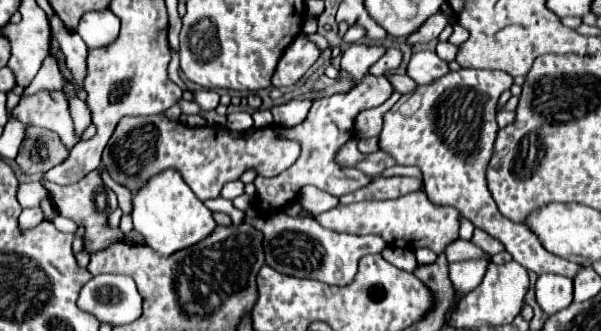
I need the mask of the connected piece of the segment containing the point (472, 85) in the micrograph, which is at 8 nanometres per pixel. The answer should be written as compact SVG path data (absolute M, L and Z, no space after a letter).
M497 69L449 71L433 83L417 85L411 93L401 95L385 113L379 149L393 155L399 165L417 165L425 177L427 197L433 203L459 209L475 227L499 239L511 257L527 271L575 277L581 265L549 253L527 225L505 219L487 189L487 167L499 131L495 121L497 101L511 85L513 77Z

